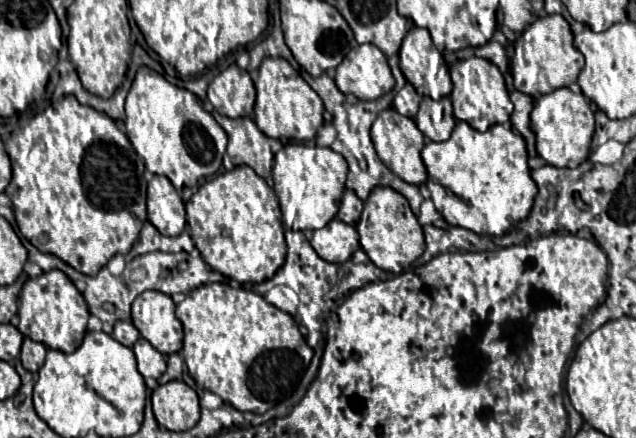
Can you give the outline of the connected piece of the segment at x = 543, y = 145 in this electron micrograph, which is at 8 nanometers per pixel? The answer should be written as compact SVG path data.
M558 88L544 94L536 100L530 118L536 134L536 150L548 164L558 168L576 168L588 158L594 134L594 112L590 110L590 102L582 92Z

